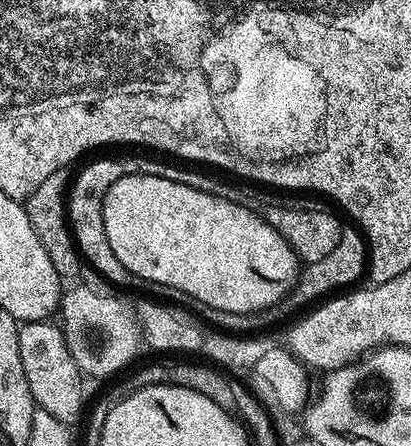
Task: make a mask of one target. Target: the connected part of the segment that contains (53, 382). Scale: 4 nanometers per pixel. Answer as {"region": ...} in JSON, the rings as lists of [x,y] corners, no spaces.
{"region":[[[44,319],[23,323],[18,329],[18,340],[20,365],[24,365],[24,378],[28,380],[28,389],[32,389],[35,408],[44,413],[52,413],[56,421],[74,425],[81,415],[83,418],[84,408],[87,406],[86,395],[82,392],[84,376],[76,361],[72,361],[72,353],[68,353],[61,326]]]}

